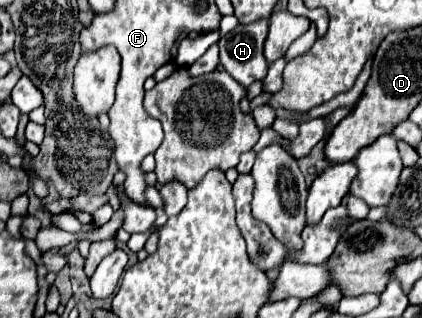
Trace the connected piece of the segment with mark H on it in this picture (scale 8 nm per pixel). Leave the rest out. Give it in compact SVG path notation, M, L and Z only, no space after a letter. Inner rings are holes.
M265 18L251 24L239 24L219 40L223 68L243 86L267 76L269 64L263 56L267 26Z

